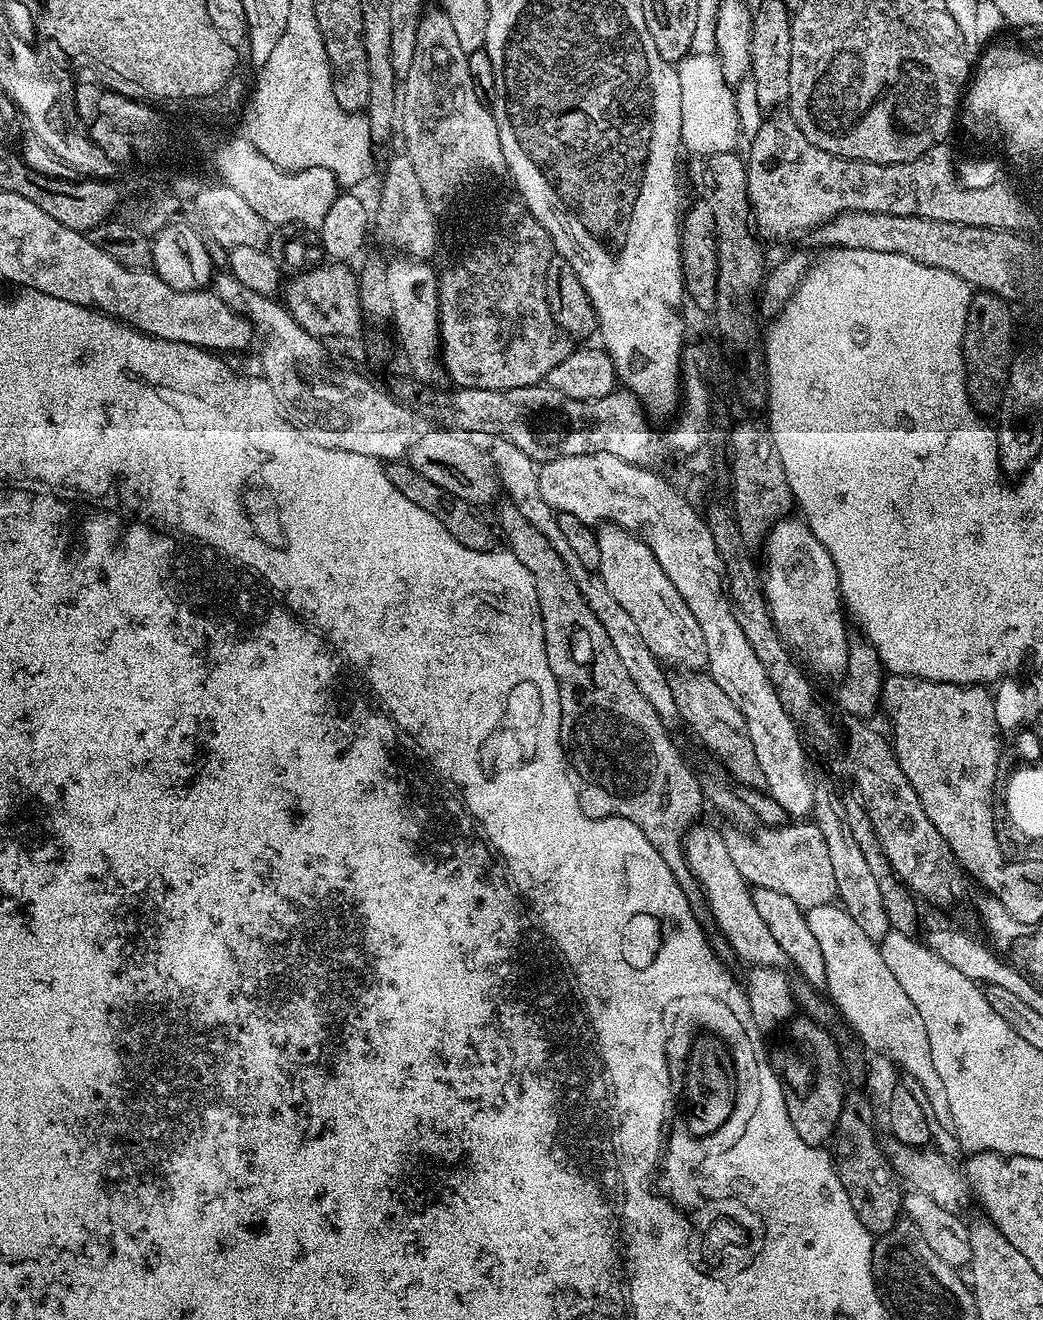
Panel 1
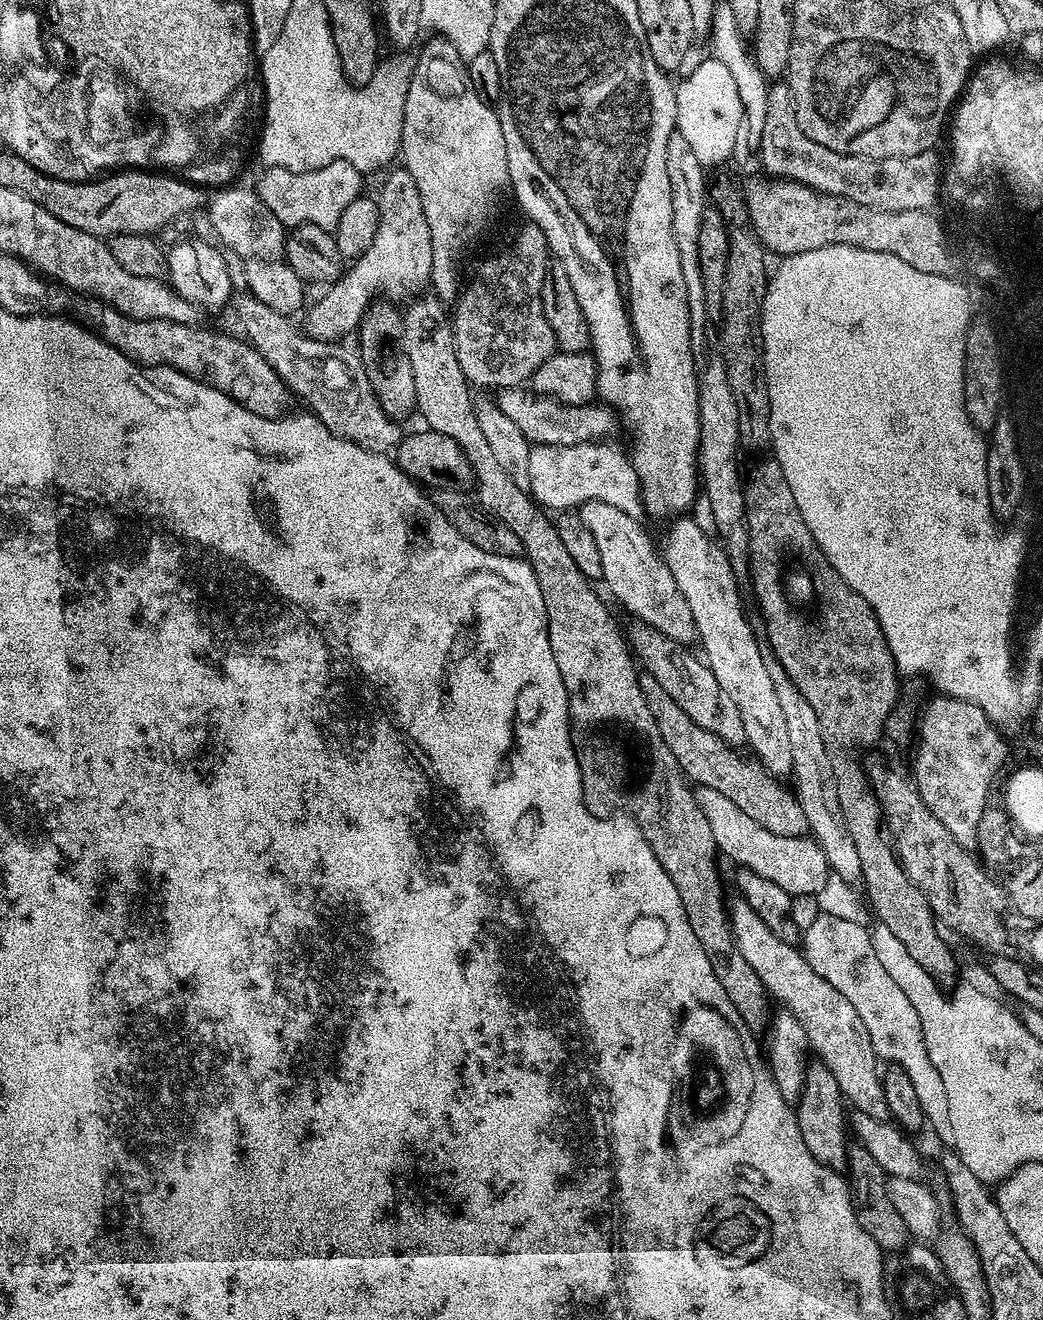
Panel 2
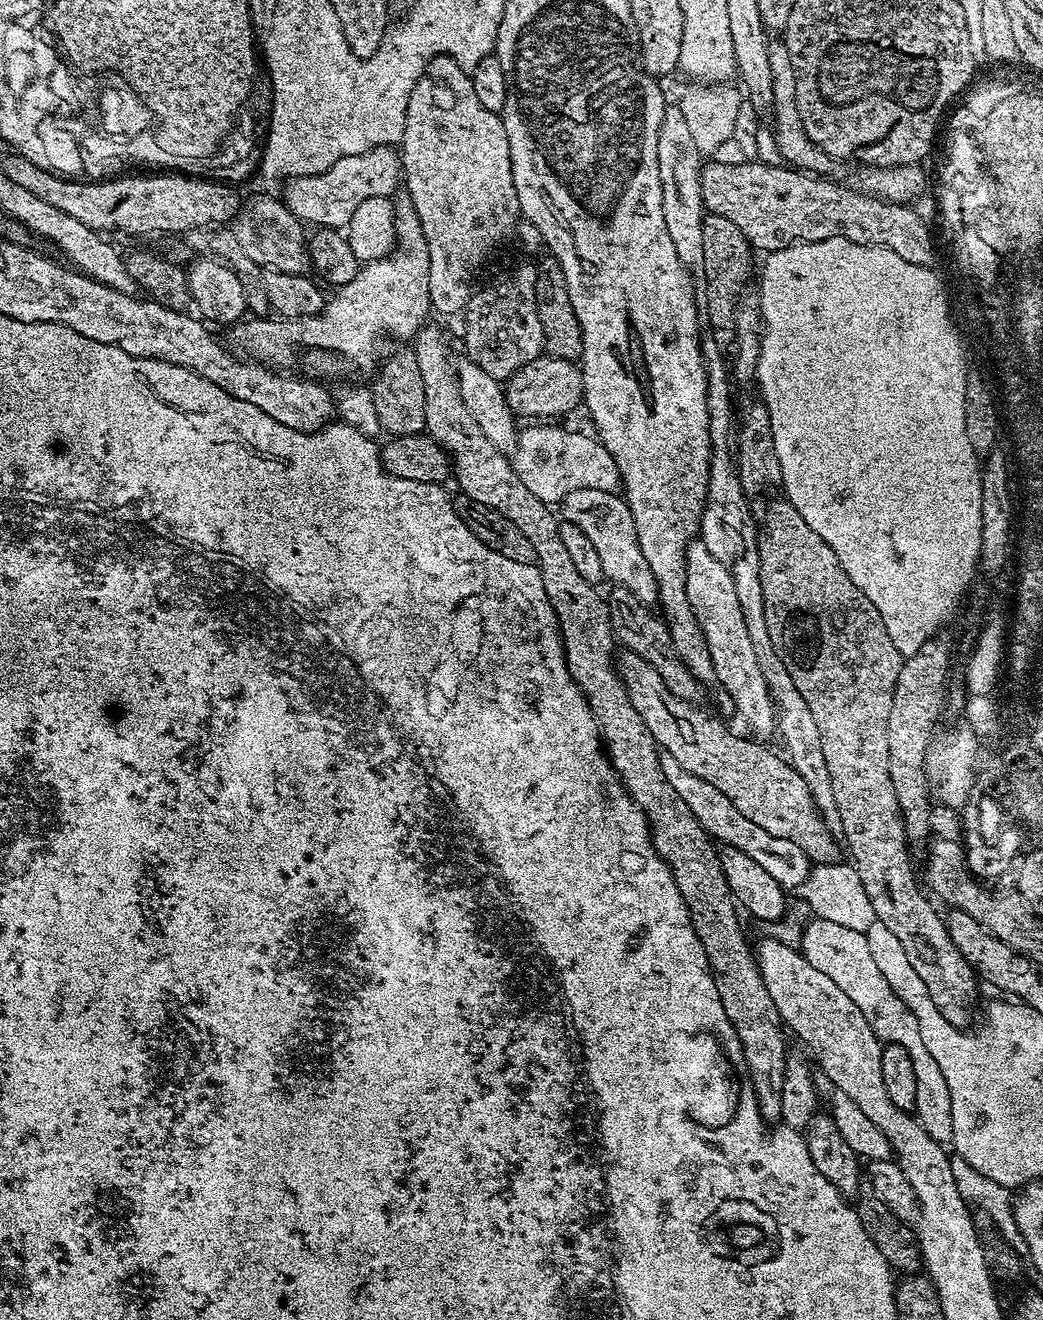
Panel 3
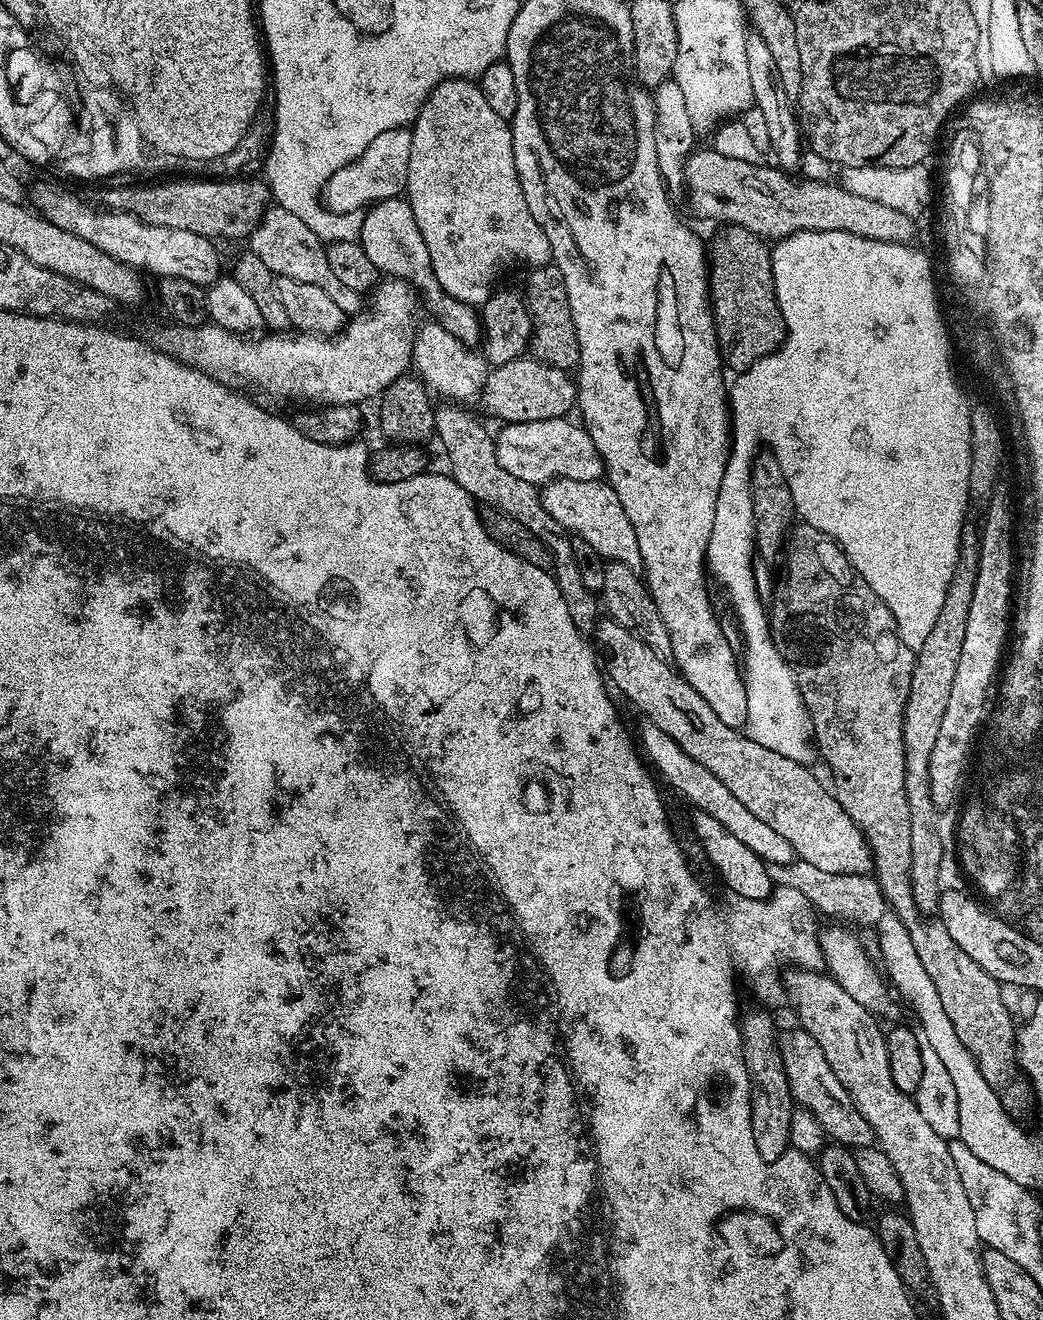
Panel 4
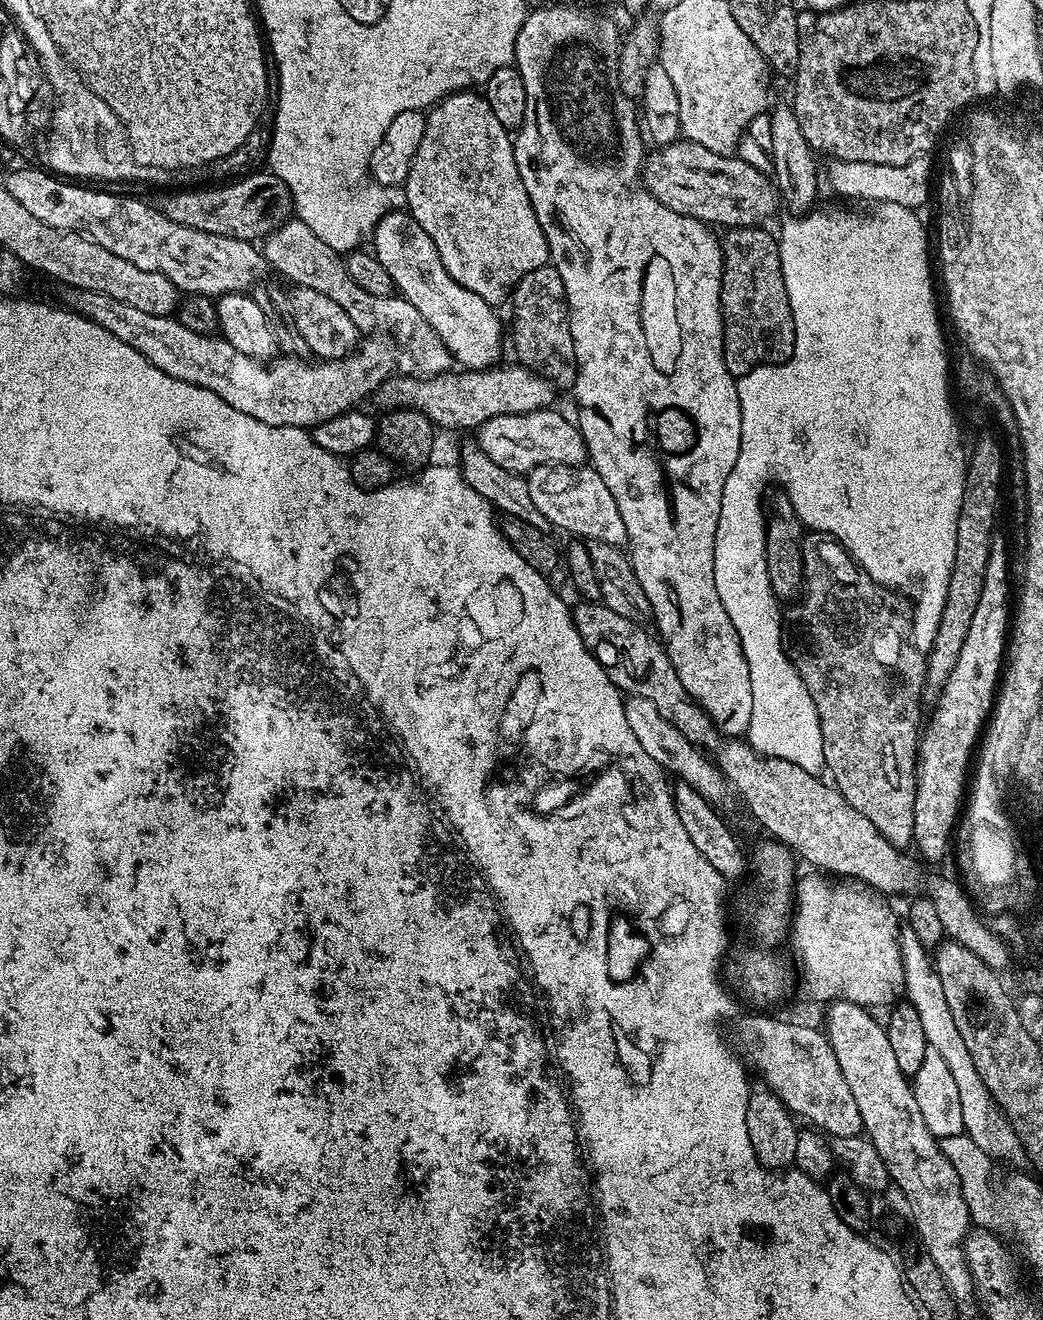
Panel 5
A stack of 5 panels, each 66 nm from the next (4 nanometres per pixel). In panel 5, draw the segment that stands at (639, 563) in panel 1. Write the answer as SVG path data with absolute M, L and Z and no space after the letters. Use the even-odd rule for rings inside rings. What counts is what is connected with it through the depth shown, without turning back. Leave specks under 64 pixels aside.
M547 464L527 473L526 479L530 502L534 502L542 518L546 518L553 529L573 532L576 535L573 537L588 542L597 540L617 546L627 545L626 522L622 522L622 514L618 514L618 502L614 502L614 494L610 494L606 482L602 482L591 466Z

